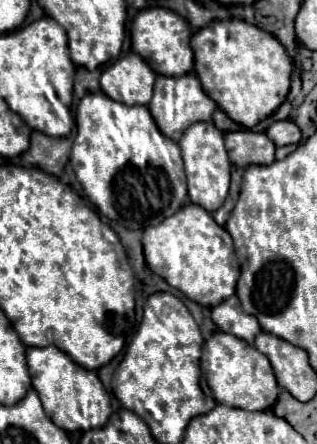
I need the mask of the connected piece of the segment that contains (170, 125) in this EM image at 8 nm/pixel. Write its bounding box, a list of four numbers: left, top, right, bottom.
[147,74,217,142]

